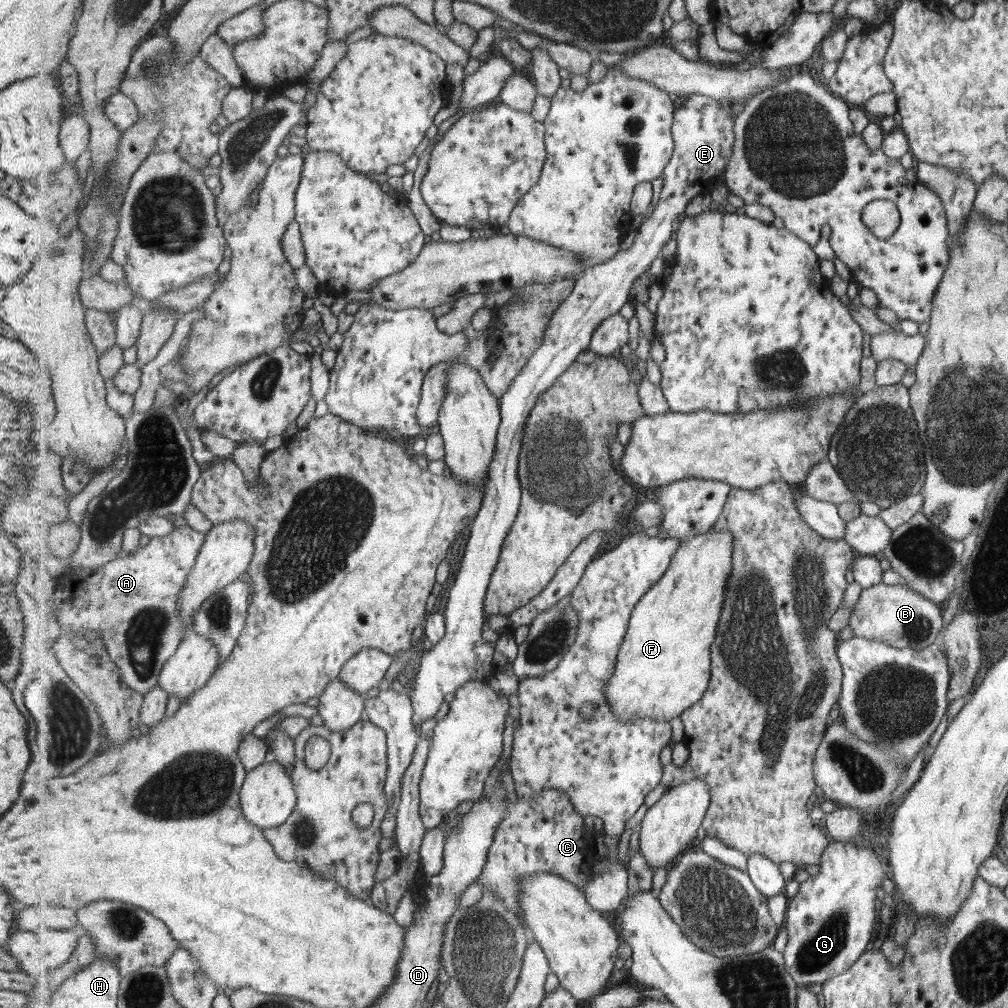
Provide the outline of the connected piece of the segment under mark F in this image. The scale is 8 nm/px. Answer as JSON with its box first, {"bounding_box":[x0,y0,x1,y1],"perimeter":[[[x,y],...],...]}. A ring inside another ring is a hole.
{"bounding_box":[606,530,736,724],"perimeter":[[[711,530],[688,537],[681,543],[664,577],[636,604],[630,627],[616,664],[616,673],[606,684],[606,697],[613,714],[625,724],[635,720],[680,718],[699,702],[712,681],[712,646],[720,625],[725,594],[732,578],[736,538],[731,531]]]}

